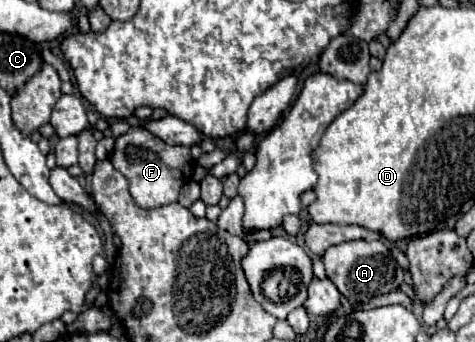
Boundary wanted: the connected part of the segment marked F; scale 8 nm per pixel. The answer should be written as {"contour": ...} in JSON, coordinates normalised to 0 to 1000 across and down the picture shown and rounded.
{"contour":[[[274,374],[265,392],[244,404],[232,474],[274,538],[274,567],[295,608],[328,608],[375,585],[375,561],[404,526],[408,468],[396,427],[358,427],[333,409],[303,374]]]}

